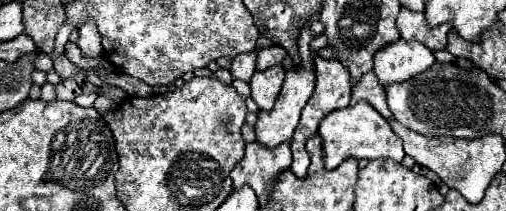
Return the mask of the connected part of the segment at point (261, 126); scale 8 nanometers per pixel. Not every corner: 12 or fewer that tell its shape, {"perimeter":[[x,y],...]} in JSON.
{"perimeter":[[311,68],[287,70],[271,112],[255,134],[265,148],[293,138],[315,88]]}

